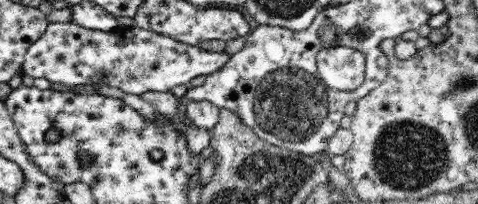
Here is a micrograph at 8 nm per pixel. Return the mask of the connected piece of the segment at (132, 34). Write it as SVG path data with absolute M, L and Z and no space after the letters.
M54 22L49 23L42 36L28 47L23 60L22 74L27 74L32 78L46 78L51 83L57 82L66 86L108 85L119 88L125 94L140 95L150 91L168 92L174 86L187 84L193 78L205 78L213 72L218 72L228 60L230 60L230 55L226 51L205 51L198 45L181 43L169 36L148 29L116 27L110 32L104 32L103 30L84 28L74 22Z

